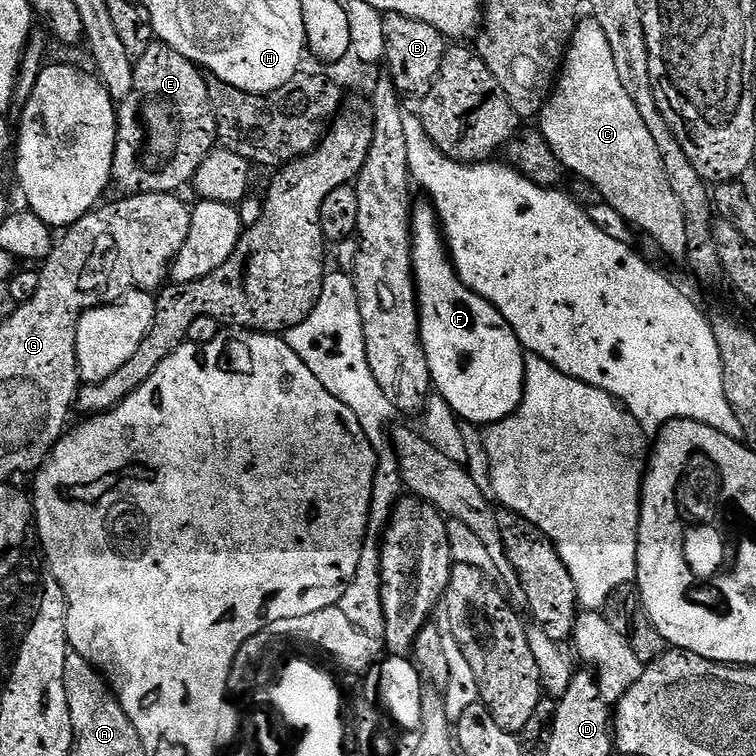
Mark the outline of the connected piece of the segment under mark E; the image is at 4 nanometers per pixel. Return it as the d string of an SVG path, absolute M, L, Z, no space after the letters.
M152 42L135 61L134 88L116 109L116 149L112 179L124 194L142 192L179 193L183 184L191 185L196 179L198 166L208 157L217 143L216 115L210 102L205 73L187 60L169 44Z

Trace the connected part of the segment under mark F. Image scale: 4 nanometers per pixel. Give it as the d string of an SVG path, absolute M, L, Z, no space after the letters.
M417 203L411 209L412 274L415 277L416 303L419 304L421 346L425 350L428 373L432 375L431 387L448 403L461 421L469 420L472 424L480 424L479 426L497 424L499 420L507 418L524 400L524 357L526 355L524 347L518 342L518 338L506 322L506 318L502 318L502 314L494 305L486 302L486 298L482 298L460 281L456 268L452 264L452 257L448 255L448 246L444 243L444 233L440 226L440 220L436 217L436 210L431 203L423 203L420 205Z

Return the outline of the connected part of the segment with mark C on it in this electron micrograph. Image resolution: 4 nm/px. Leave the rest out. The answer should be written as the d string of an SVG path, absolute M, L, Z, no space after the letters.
M585 18L577 23L552 95L544 103L538 123L539 132L544 135L564 169L585 180L600 195L599 199L613 207L633 229L641 228L646 235L652 236L653 242L666 255L680 261L687 257L684 211L678 198L674 198L674 190L670 190L670 182L666 182L666 170L662 170L662 158L658 154L658 146L654 146L654 138L650 138L650 130L646 130L646 122L642 122L634 102L630 102L630 94L626 94L622 82L618 82L610 42L606 42L606 34L602 34L602 26L598 26L596 20Z

